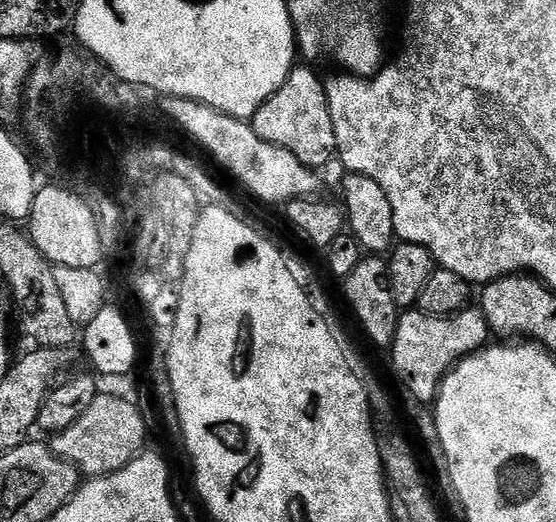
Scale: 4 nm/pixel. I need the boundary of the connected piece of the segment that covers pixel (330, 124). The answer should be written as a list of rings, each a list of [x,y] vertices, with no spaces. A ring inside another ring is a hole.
[[[297,64],[290,71],[286,83],[282,83],[282,87],[278,87],[278,91],[274,91],[274,95],[270,95],[262,107],[258,107],[256,114],[250,118],[250,124],[266,143],[290,151],[294,159],[309,169],[320,171],[331,157],[333,160],[337,156],[334,119],[330,115],[325,82],[322,77],[320,81],[314,70],[307,69],[312,67],[304,65]]]

